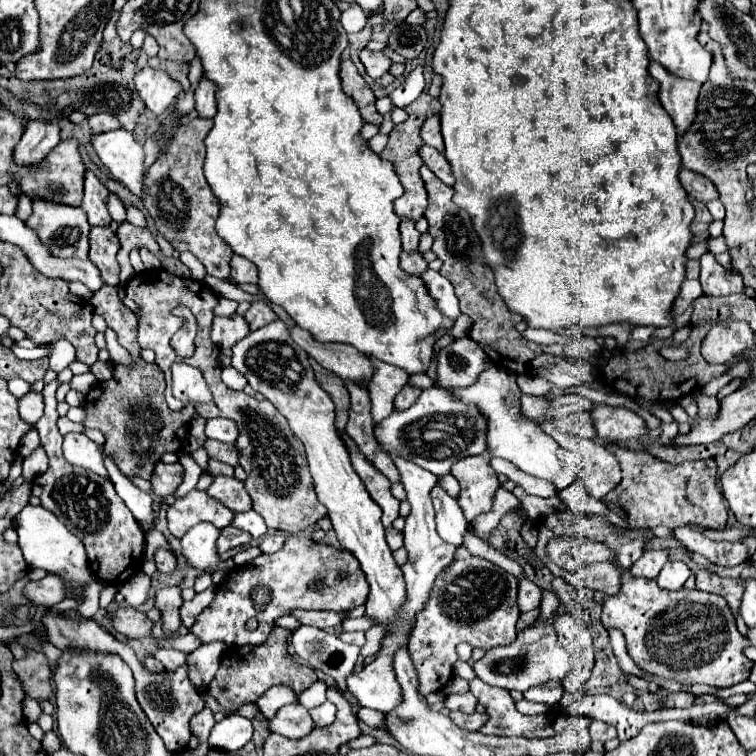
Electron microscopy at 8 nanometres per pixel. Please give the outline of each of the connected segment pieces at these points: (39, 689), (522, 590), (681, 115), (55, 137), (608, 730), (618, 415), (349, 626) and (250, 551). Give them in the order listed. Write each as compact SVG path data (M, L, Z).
M27 650L27 658L23 662L13 662L13 668L23 682L27 696L43 700L53 694L53 686L49 684L53 668L43 654Z
M521 580L519 582L519 596L517 596L517 604L521 612L529 612L539 608L541 602L541 590L539 586L535 586L535 582L531 580Z
M649 62L649 74L659 82L659 100L673 118L677 132L683 134L693 122L701 84L667 74L667 70L663 70L657 62Z
M31 120L21 142L15 148L17 164L35 164L47 156L55 144L59 144L59 122L57 120Z
M591 720L589 724L589 736L591 740L599 740L599 742L607 742L611 738L617 736L617 730L605 722L599 722L599 720Z
M593 406L589 410L593 418L593 428L599 438L611 442L625 442L625 440L639 440L645 434L645 422L627 408L613 408L613 406Z
M361 616L361 618L355 618L355 620L345 620L343 622L343 630L367 630L367 628L371 628L375 624L375 620L373 618L365 618L365 616Z
M250 547L240 551L233 557L233 561L235 565L245 566L245 564L249 564L253 559L257 556L261 555L262 552L259 547Z

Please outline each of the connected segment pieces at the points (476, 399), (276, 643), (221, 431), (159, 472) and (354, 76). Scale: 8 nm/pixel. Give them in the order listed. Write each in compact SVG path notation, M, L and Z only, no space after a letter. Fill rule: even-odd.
M491 366L483 370L483 374L479 374L477 382L473 382L471 386L463 390L447 390L447 392L459 402L475 406L485 416L487 452L491 456L509 460L511 464L515 464L521 472L529 476L549 480L557 488L557 492L569 486L569 480L565 482L563 478L563 448L549 436L541 436L539 442L533 442L533 430L539 430L539 426L519 412L521 410L521 404L519 404L521 390L519 390L515 372L505 370L501 366Z
M273 628L267 640L259 646L231 646L225 650L221 666L215 674L215 678L207 686L207 694L213 696L219 706L225 712L233 712L239 706L247 702L255 702L259 696L263 696L271 686L289 686L297 696L309 688L317 676L313 668L297 664L295 658L287 652L287 638L291 630L285 628Z
M211 418L205 424L205 436L219 440L219 442L235 442L237 424L227 418Z
M157 462L155 472L151 476L151 488L159 498L169 498L177 490L181 480L183 480L183 466L179 462L175 464Z
M345 58L341 62L341 74L339 76L341 76L341 84L343 84L345 94L355 100L357 108L361 110L363 120L371 122L371 124L381 124L383 116L375 108L377 98L375 98L371 86L365 82L365 78L357 72L357 68L355 68L351 58Z

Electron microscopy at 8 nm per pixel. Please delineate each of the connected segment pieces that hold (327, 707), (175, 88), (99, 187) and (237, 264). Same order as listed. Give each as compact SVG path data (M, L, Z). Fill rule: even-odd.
M325 702L325 704L317 706L317 708L311 708L309 714L311 714L313 722L315 722L315 728L321 728L321 726L327 726L327 724L331 724L335 720L335 706L331 702Z
M155 68L139 70L135 74L135 86L141 100L155 116L161 116L181 94L181 84Z
M87 170L85 172L85 196L83 196L81 208L87 212L91 226L111 224L111 216L105 206L107 194L109 194L109 190L99 182L99 178L91 170Z
M237 254L231 258L231 278L237 284L257 284L259 282L257 276L259 276L257 266L251 264L247 258Z

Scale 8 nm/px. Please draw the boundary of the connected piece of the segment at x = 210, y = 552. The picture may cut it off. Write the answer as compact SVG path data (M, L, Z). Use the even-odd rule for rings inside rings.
M201 522L201 524L193 526L181 538L181 546L183 546L183 554L185 554L187 562L193 564L197 570L211 568L211 572L221 570L221 568L231 568L233 562L219 560L219 554L215 548L217 536L219 536L219 530L215 526L211 526L209 522Z

